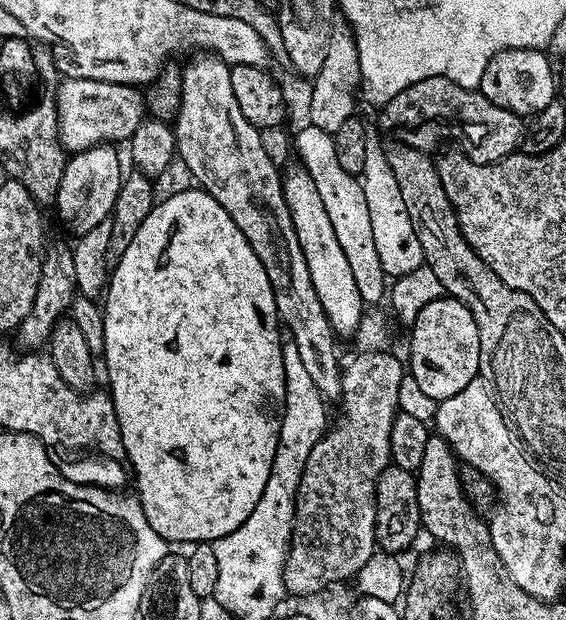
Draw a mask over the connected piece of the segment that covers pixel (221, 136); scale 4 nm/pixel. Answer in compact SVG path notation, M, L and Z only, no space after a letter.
M200 54L197 60L192 60L188 65L182 68L183 76L181 78L181 108L180 113L174 121L174 131L176 134L176 155L179 163L184 163L188 167L188 172L193 176L195 183L204 191L208 192L214 198L214 202L218 202L218 206L222 206L222 210L226 210L226 214L230 214L230 218L234 218L234 226L238 226L238 230L242 230L242 234L246 234L246 242L250 242L250 246L254 250L254 254L258 254L258 262L262 262L262 266L266 266L266 278L270 278L270 286L274 290L274 302L276 303L276 313L280 315L280 323L292 335L290 340L291 347L298 350L299 356L302 358L302 366L306 366L306 374L310 374L310 382L312 387L319 390L320 395L325 401L336 402L340 399L340 391L342 390L342 359L336 353L336 343L338 337L335 330L330 326L330 318L326 318L326 310L322 310L322 302L318 302L318 294L314 294L314 282L310 278L310 270L306 267L306 257L302 254L302 246L298 246L298 234L294 234L294 222L290 218L290 210L286 206L286 198L284 197L284 181L282 172L279 172L277 161L272 160L270 155L266 154L265 147L262 146L262 138L260 137L261 129L248 121L246 114L242 114L242 106L238 106L238 98L234 98L234 86L230 86L231 67L225 64L218 56L211 54Z

